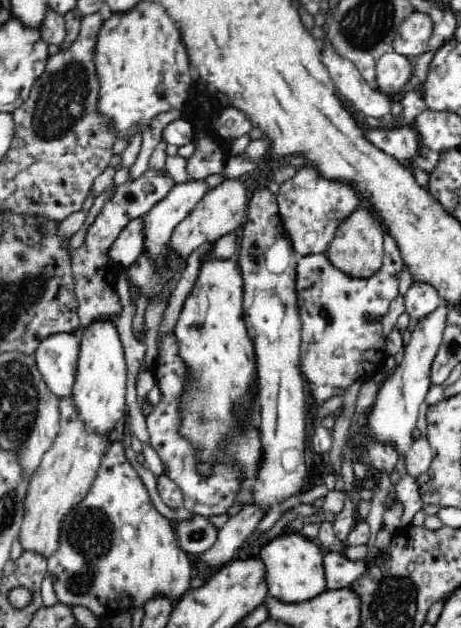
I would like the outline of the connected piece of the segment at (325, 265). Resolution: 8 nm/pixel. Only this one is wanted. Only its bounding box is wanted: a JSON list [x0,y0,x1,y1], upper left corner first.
[296,228,405,406]

